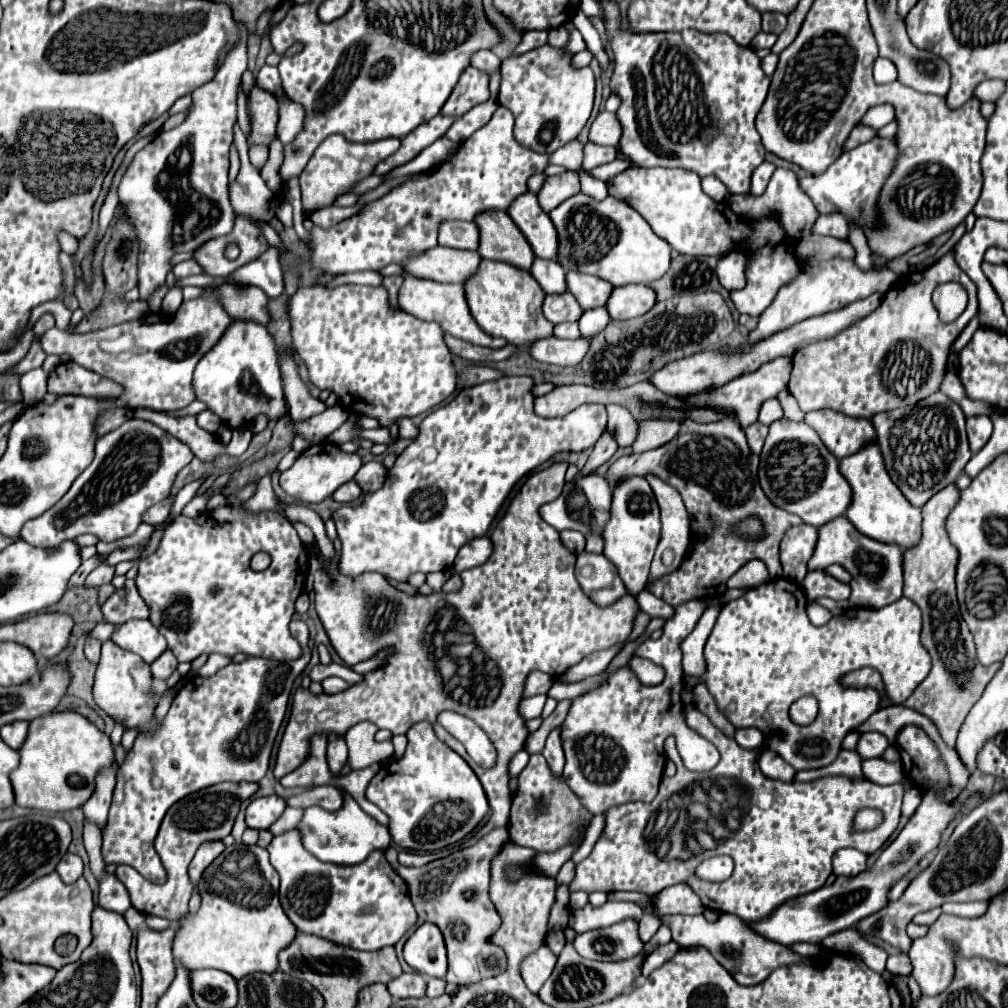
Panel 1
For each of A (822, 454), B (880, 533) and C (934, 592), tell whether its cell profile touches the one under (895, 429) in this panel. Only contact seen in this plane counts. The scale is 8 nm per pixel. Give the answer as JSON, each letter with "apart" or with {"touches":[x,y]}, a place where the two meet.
{"A":"apart","B":{"touches":[891,478]},"C":{"touches":[937,492]}}

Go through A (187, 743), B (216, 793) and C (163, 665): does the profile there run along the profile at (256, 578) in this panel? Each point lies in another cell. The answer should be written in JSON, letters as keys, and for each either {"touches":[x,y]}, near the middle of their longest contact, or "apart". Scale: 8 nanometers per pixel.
{"A":{"touches":[280,659]},"B":"apart","C":{"touches":[173,654]}}

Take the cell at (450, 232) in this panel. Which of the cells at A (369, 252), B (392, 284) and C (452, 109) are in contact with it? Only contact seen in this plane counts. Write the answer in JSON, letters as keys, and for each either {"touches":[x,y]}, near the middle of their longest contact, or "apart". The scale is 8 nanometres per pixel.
{"A":{"touches":[448,222]},"B":"apart","C":"apart"}

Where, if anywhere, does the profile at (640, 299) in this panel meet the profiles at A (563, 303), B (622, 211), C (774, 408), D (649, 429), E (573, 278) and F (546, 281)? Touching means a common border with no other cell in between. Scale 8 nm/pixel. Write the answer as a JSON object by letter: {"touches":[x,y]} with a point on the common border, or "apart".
{"A":"apart","B":{"touches":[632,283]},"C":"apart","D":"apart","E":{"touches":[610,296]},"F":"apart"}

